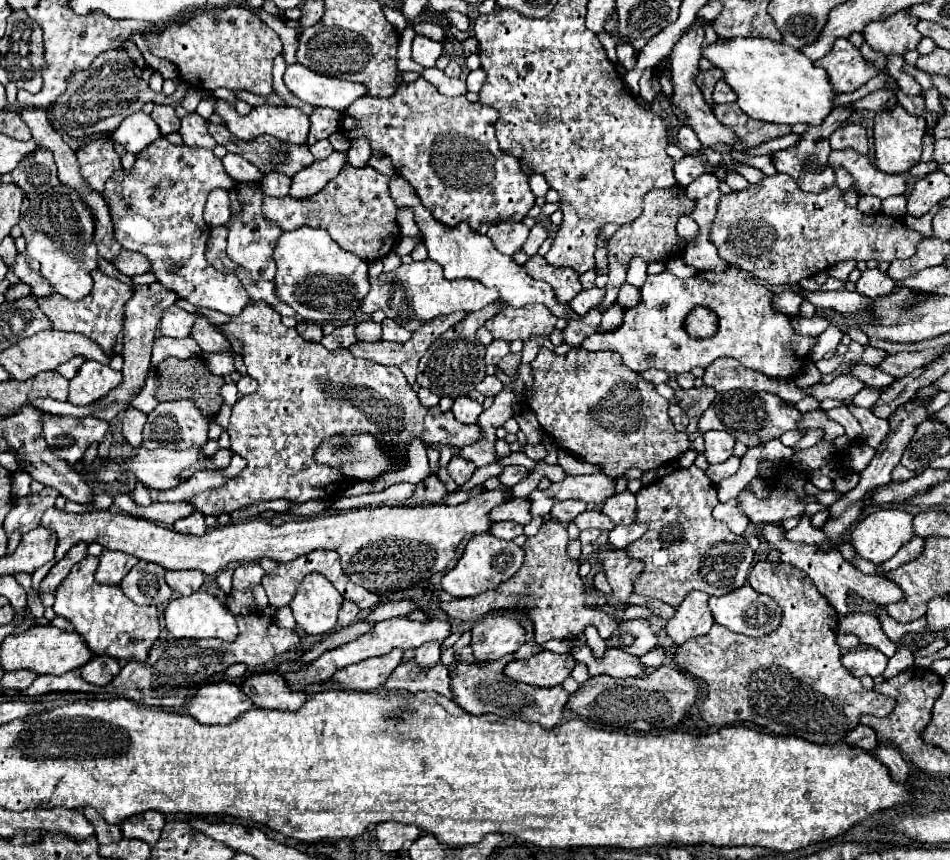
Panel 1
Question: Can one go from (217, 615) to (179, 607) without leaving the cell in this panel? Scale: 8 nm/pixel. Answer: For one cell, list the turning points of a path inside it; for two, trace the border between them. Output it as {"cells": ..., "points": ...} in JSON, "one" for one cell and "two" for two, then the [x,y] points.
{"cells":"one","points":[[187,604]]}

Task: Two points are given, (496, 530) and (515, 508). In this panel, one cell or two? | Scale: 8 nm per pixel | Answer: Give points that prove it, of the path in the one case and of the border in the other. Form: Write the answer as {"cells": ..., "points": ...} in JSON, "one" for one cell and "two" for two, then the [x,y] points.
{"cells":"two","points":[[492,523],[497,523],[500,521],[513,521],[523,525]]}

